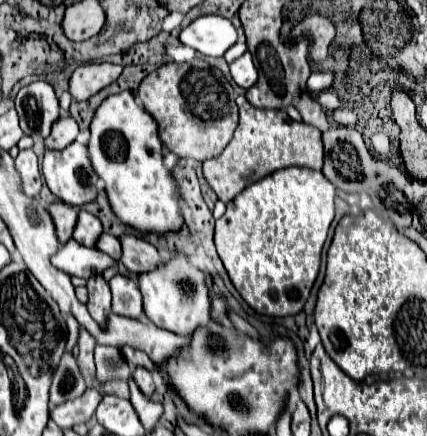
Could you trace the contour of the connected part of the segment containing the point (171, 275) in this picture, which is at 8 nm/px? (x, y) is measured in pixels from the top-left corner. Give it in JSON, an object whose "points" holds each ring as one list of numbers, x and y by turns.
{"points":[[170,252,170,258,164,264,160,264,152,272,144,272,138,276,138,286,144,298,144,314,156,326,180,336,188,336,196,330,196,326,206,326,210,322,212,290,208,284,208,276,202,270,194,268,184,254]]}

